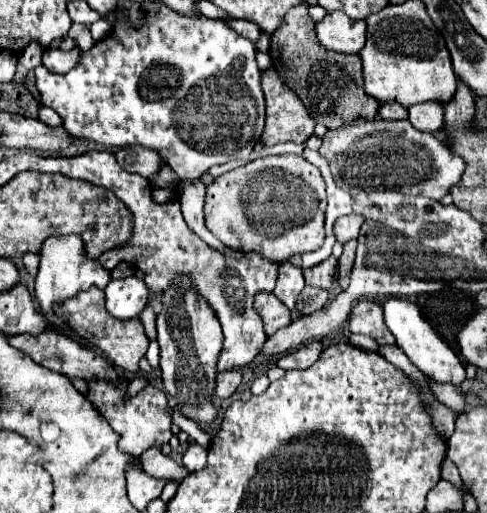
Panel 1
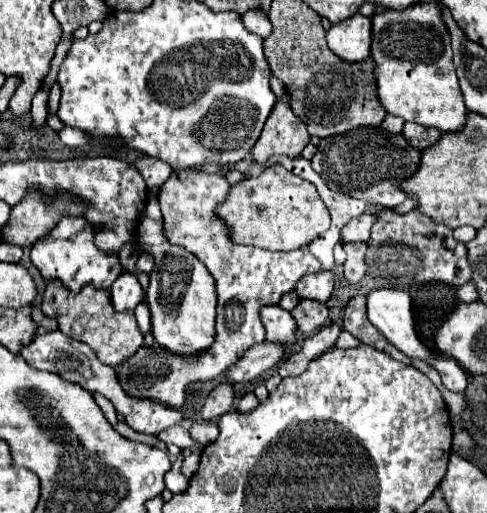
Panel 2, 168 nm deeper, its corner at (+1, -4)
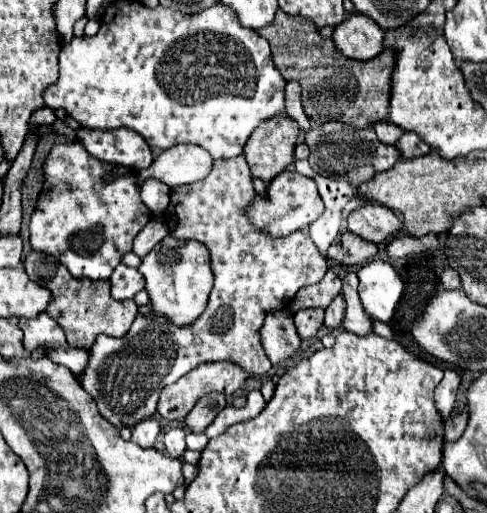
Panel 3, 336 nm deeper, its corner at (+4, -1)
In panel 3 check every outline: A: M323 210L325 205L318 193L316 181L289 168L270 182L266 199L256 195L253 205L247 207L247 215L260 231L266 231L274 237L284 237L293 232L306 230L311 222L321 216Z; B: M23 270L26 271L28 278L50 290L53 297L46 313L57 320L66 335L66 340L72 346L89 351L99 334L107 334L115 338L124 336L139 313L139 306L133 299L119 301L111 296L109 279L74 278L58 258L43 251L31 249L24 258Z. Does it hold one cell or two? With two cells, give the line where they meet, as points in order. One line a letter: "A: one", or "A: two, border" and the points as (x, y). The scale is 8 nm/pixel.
A: one
B: one

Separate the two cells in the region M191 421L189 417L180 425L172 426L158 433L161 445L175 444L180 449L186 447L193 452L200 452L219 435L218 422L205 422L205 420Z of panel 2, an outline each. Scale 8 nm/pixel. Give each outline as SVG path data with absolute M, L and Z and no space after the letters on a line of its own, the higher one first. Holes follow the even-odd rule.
M187 417L180 425L172 426L172 428L165 429L158 433L158 439L161 445L175 444L180 449L186 449L186 447L193 452L200 452L201 448L192 439L189 432L189 426L191 419Z
M205 420L191 421L189 426L190 436L197 443L199 448L204 448L212 443L219 435L218 422L205 422Z

